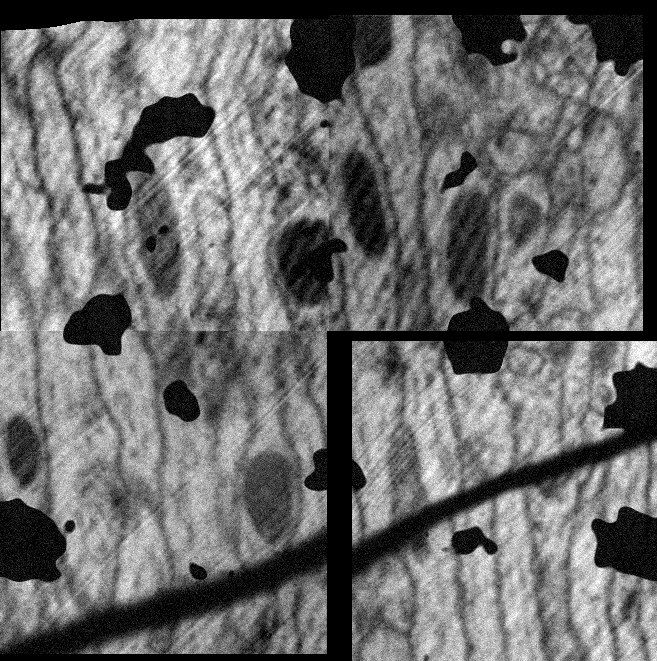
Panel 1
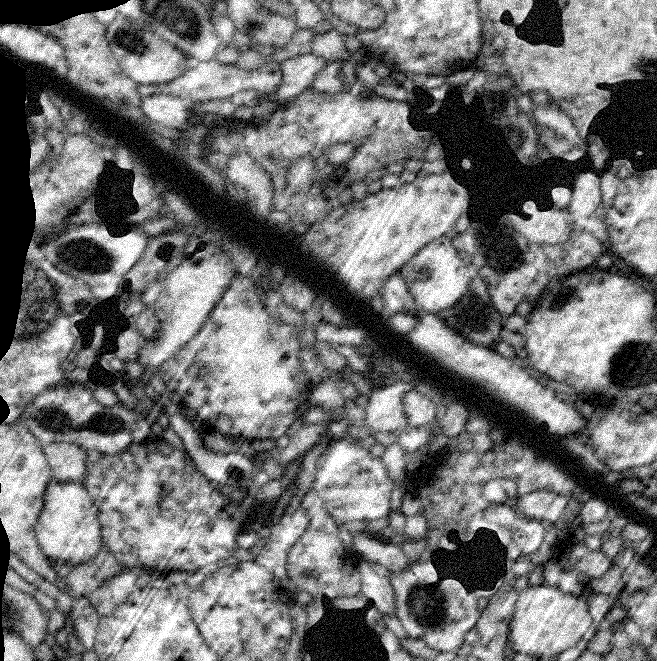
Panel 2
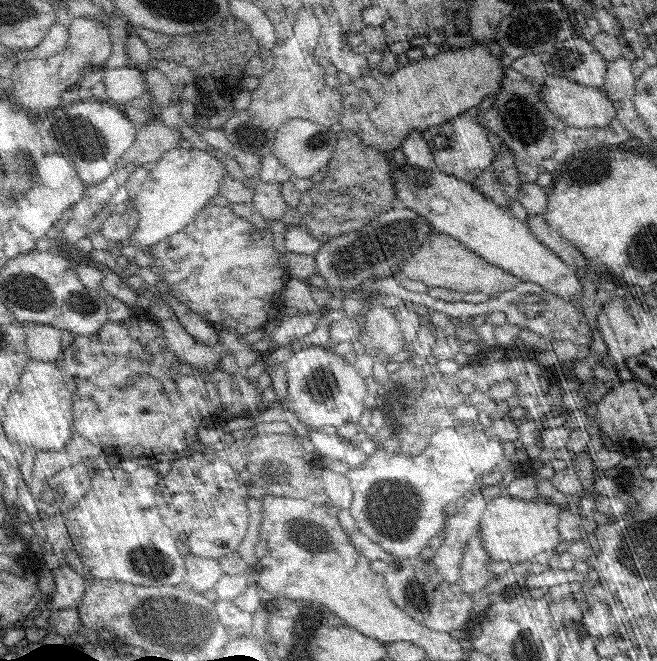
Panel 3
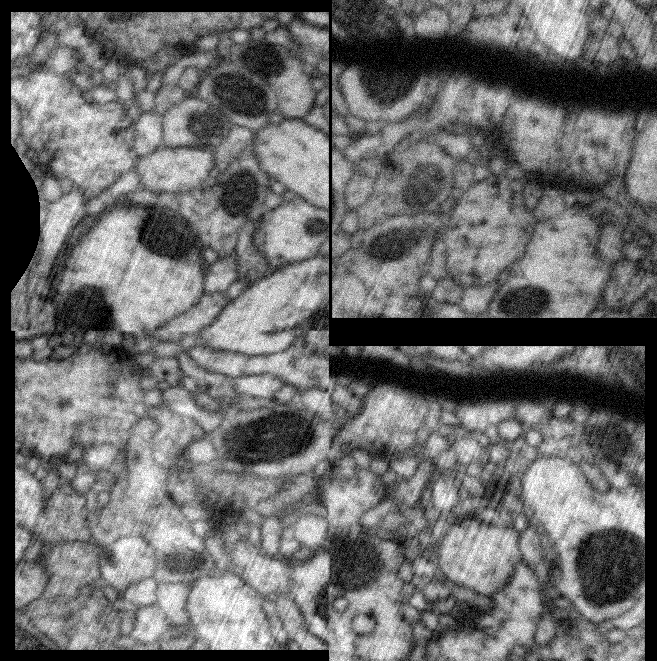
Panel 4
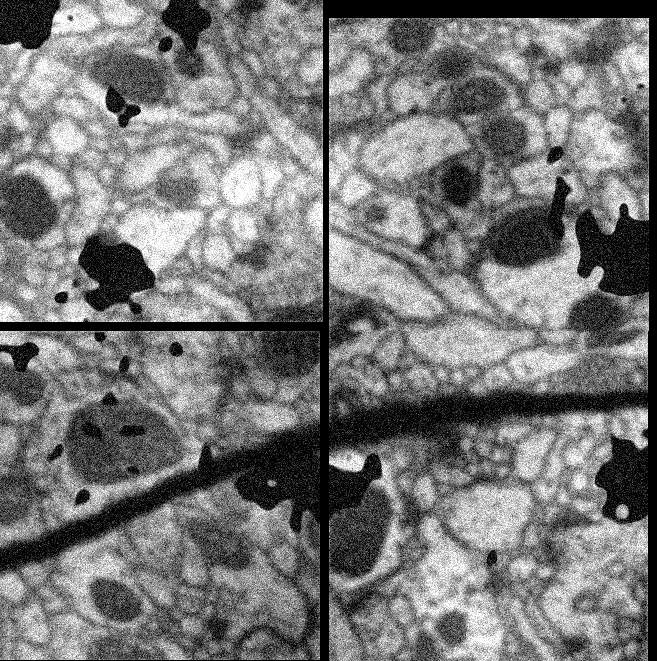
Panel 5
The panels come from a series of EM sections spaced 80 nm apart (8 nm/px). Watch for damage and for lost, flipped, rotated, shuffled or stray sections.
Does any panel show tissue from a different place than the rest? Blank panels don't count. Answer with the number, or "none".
1

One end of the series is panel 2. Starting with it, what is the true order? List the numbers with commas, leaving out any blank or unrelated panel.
2, 3, 4, 5

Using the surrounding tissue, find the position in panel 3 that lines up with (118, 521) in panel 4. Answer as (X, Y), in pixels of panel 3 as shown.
(318, 100)

